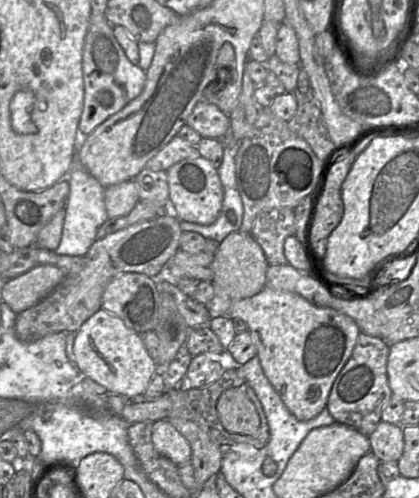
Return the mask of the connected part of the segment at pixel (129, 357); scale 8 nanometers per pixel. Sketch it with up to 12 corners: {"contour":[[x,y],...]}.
{"contour":[[103,308],[75,333],[79,373],[144,395],[158,366],[140,334]]}

